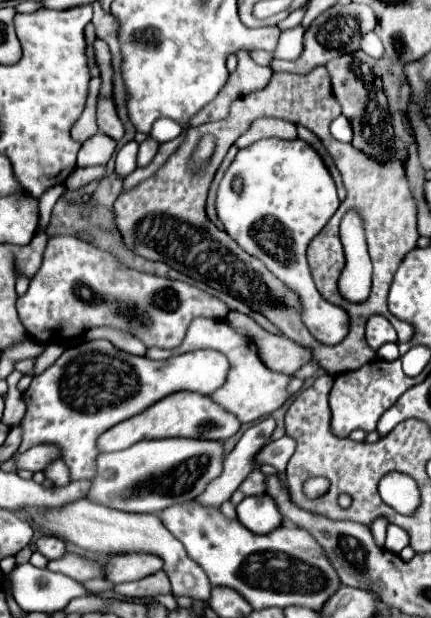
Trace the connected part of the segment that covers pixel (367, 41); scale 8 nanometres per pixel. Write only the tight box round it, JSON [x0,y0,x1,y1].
[360,32,384,58]

